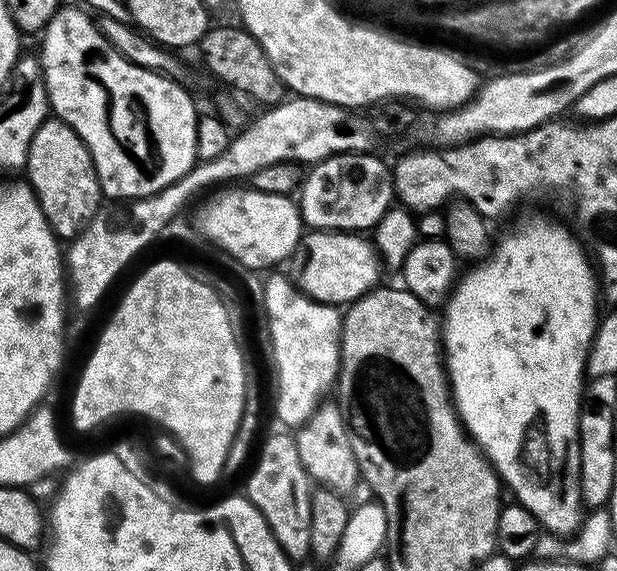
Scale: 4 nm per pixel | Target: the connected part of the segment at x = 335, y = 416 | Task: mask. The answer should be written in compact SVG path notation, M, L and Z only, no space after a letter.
M321 403L314 410L314 414L305 424L295 429L294 439L298 458L302 458L302 466L306 470L309 481L315 482L319 487L330 488L337 494L348 494L352 487L361 483L358 458L354 458L354 436L350 434L350 426L344 420L339 403Z

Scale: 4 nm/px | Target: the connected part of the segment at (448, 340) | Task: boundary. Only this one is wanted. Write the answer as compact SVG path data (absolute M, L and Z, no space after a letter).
M532 218L521 224L520 228L512 228L504 237L493 243L489 253L483 260L473 263L468 273L457 279L446 303L443 305L442 316L442 353L446 367L448 383L456 415L460 417L464 431L475 440L484 457L492 463L497 476L513 492L515 499L540 524L545 533L552 533L561 538L571 537L580 532L586 505L580 499L580 458L577 455L580 431L578 418L582 407L580 395L584 392L586 381L586 365L588 351L592 349L592 339L596 336L598 315L596 316L596 292L598 296L598 272L579 239L563 223L555 224L552 220Z

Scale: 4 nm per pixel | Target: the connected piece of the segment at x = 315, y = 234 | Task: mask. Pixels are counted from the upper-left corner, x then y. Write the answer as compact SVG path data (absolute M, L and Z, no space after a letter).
M308 230L303 233L298 249L300 273L294 276L301 292L324 304L344 306L362 297L377 285L382 273L375 245L357 233Z

